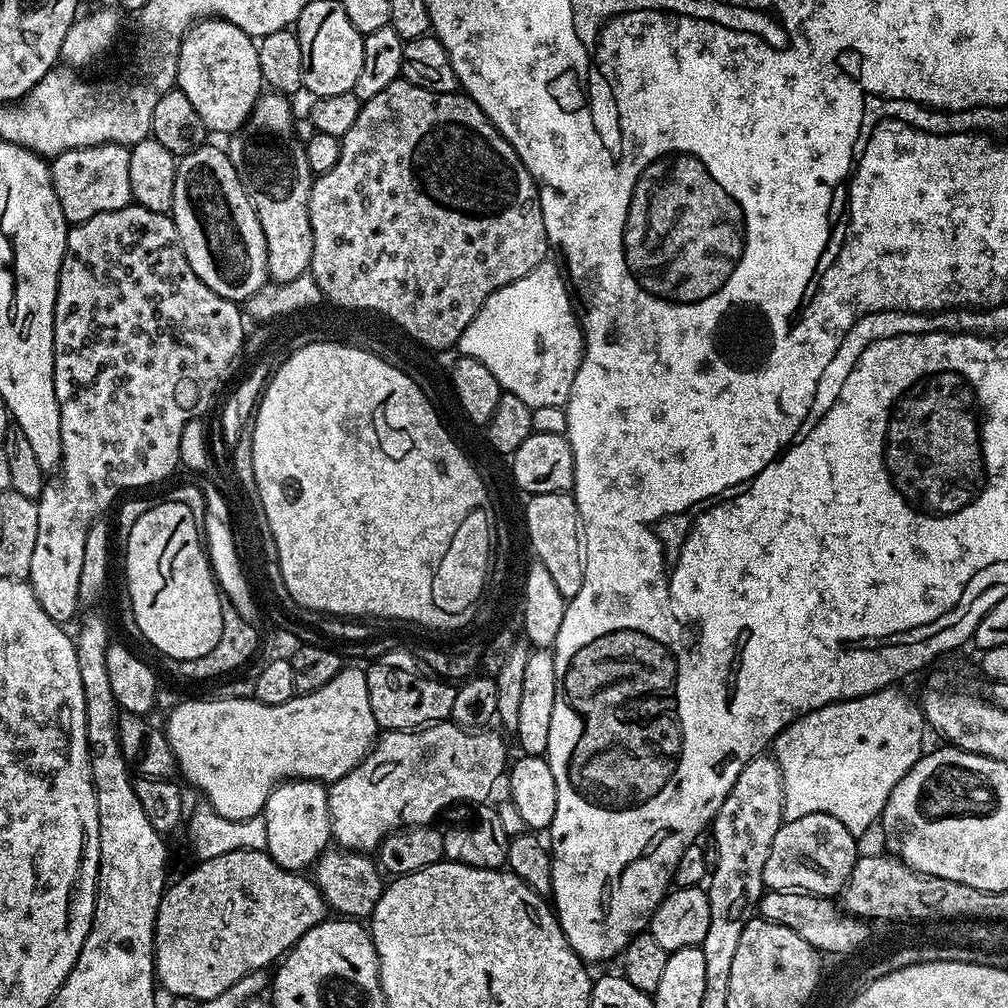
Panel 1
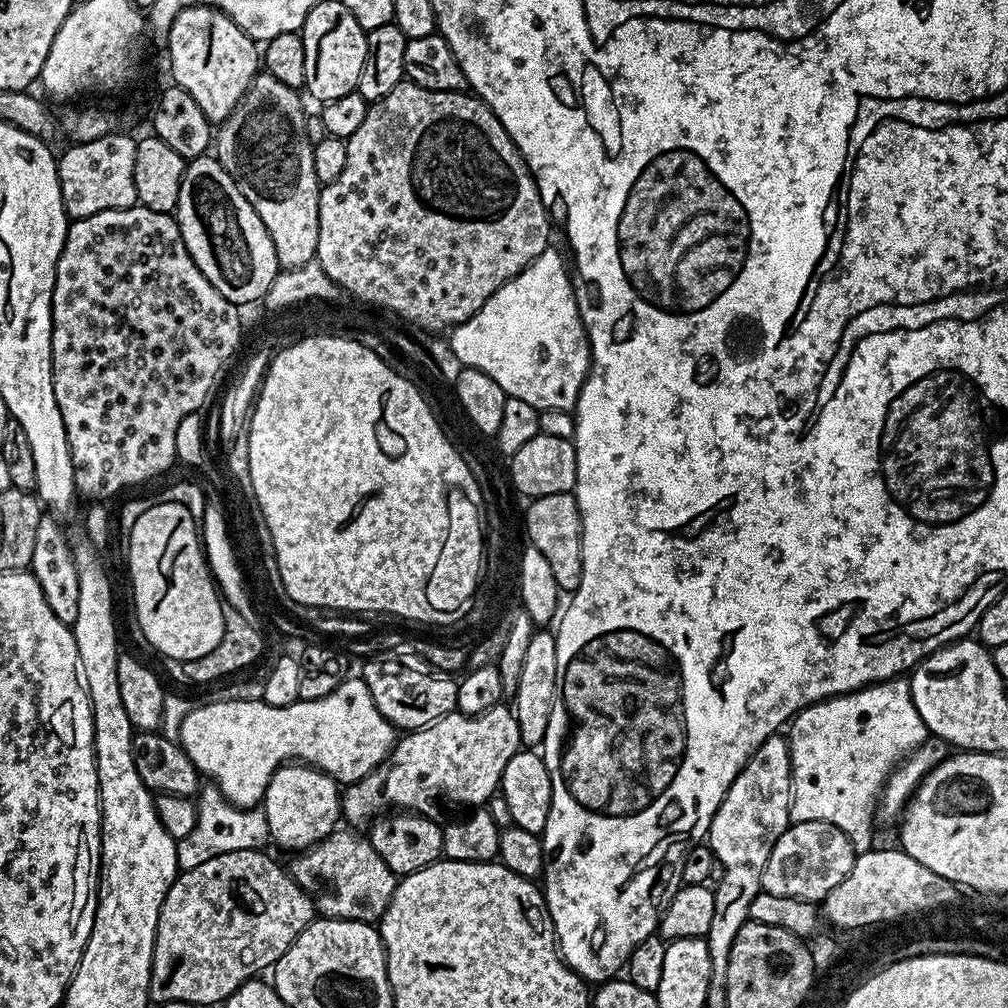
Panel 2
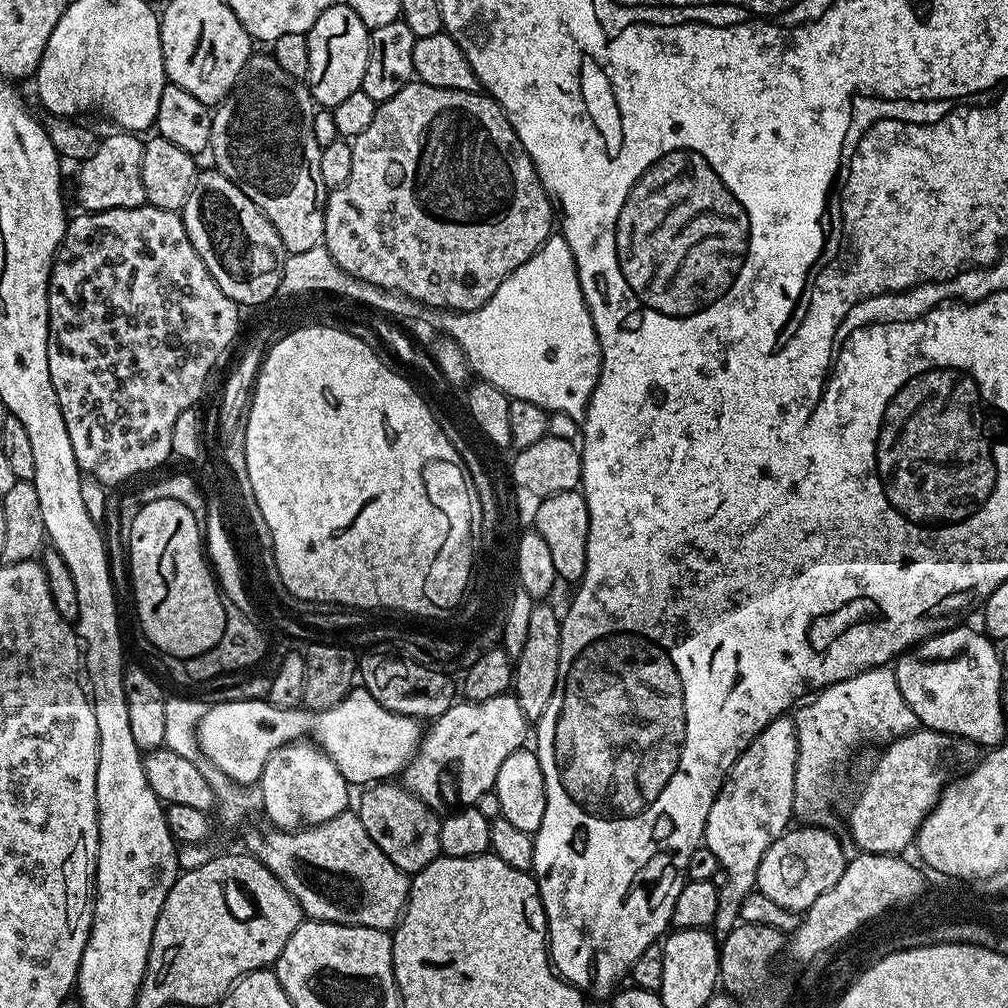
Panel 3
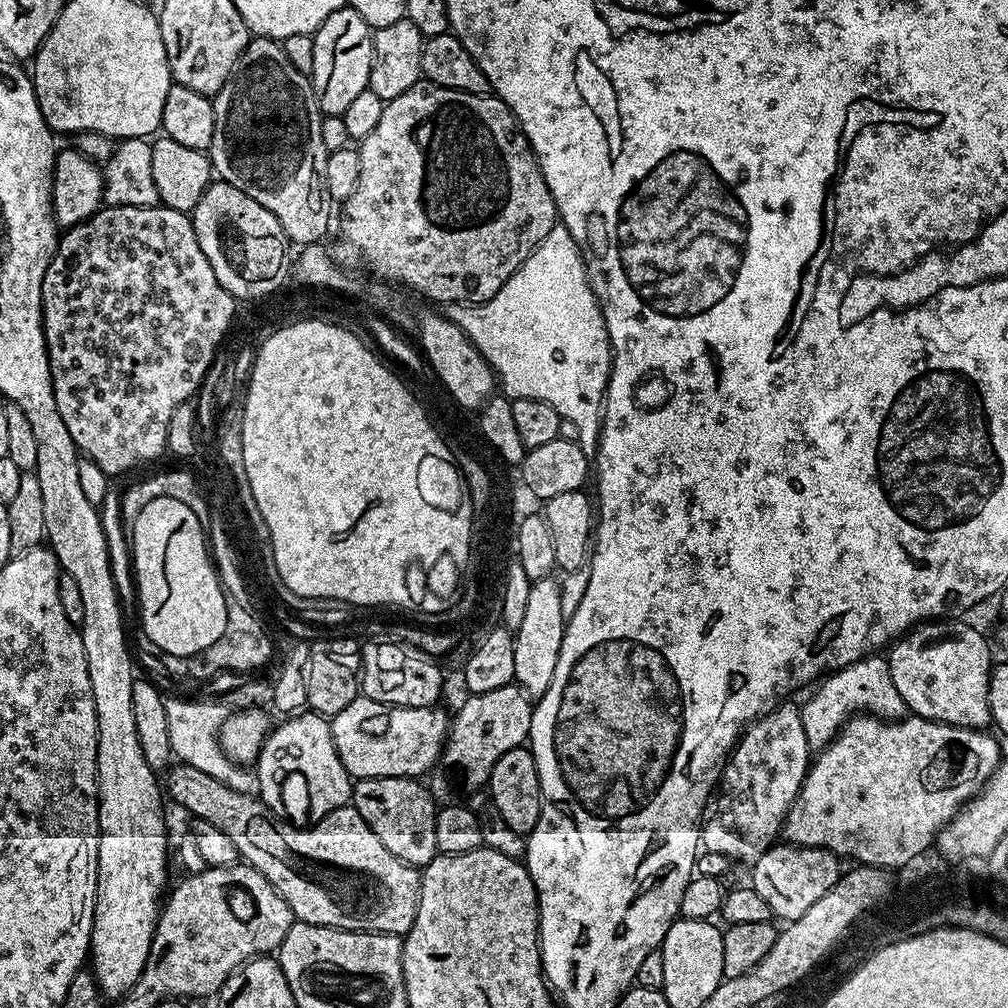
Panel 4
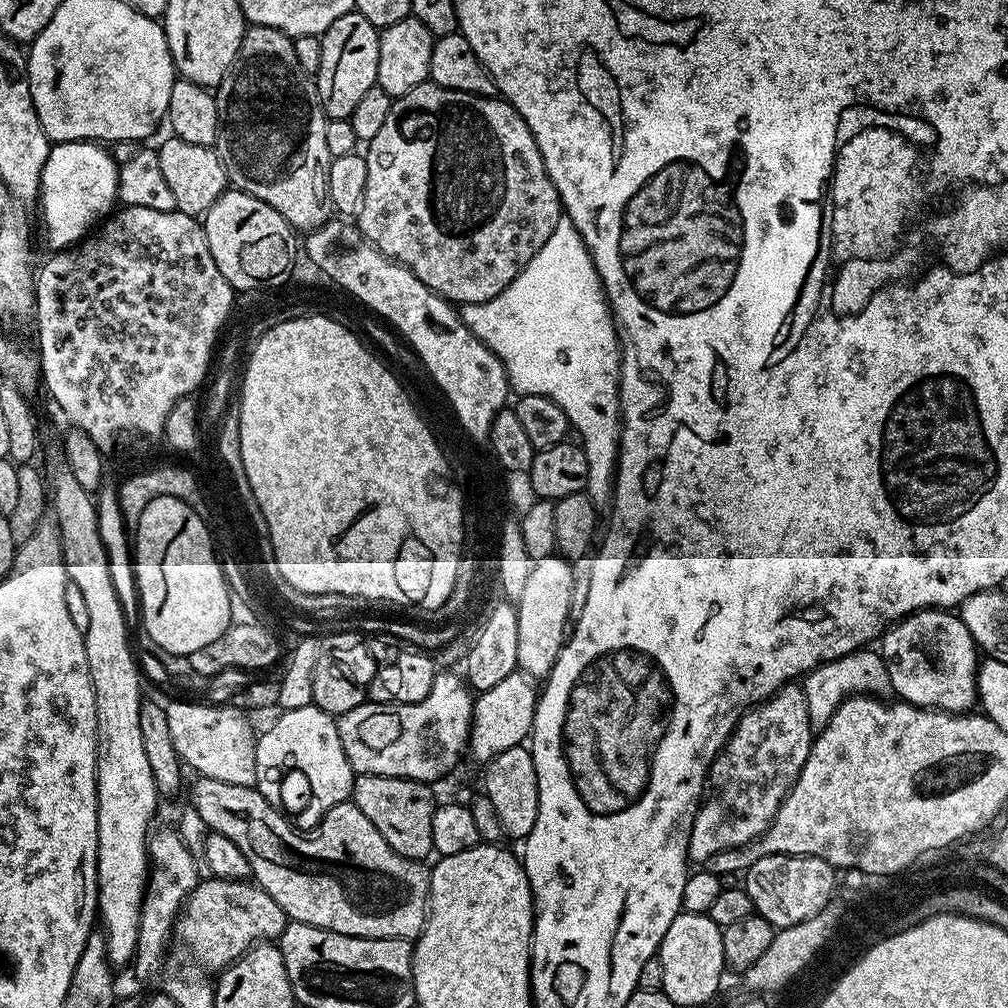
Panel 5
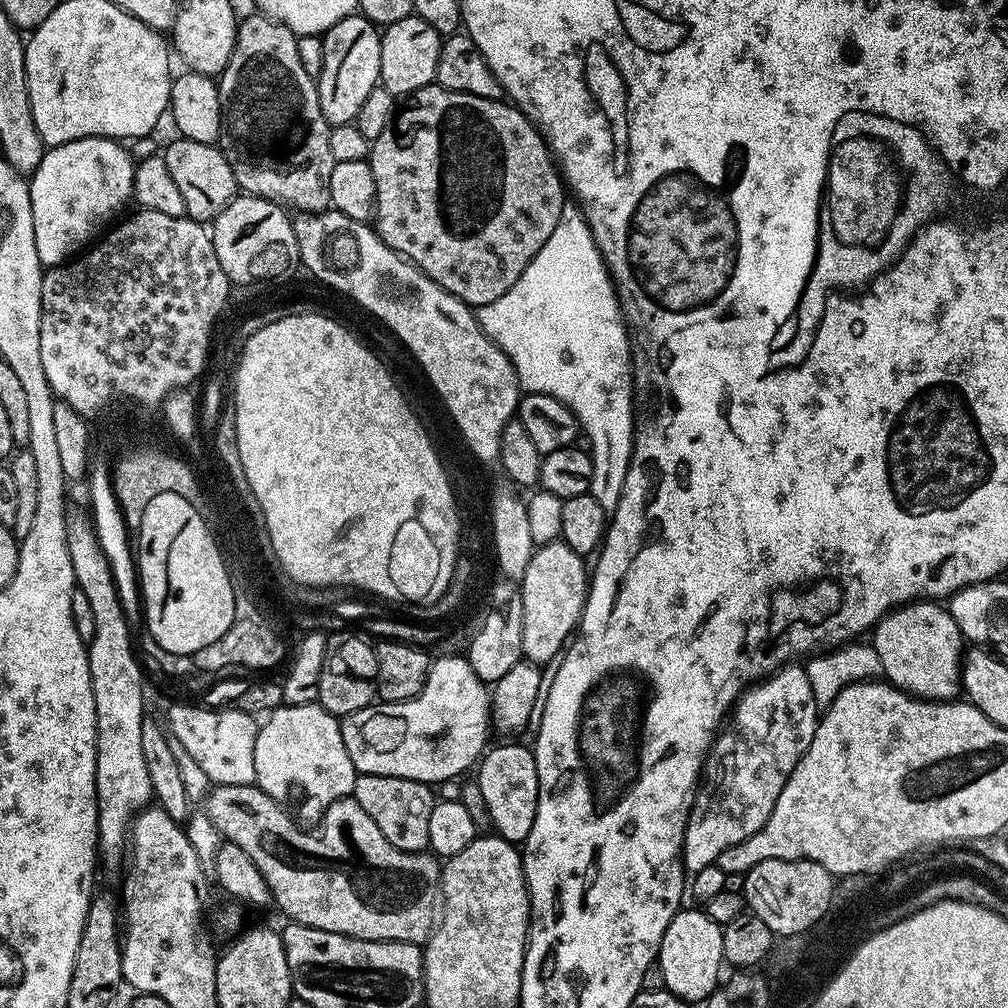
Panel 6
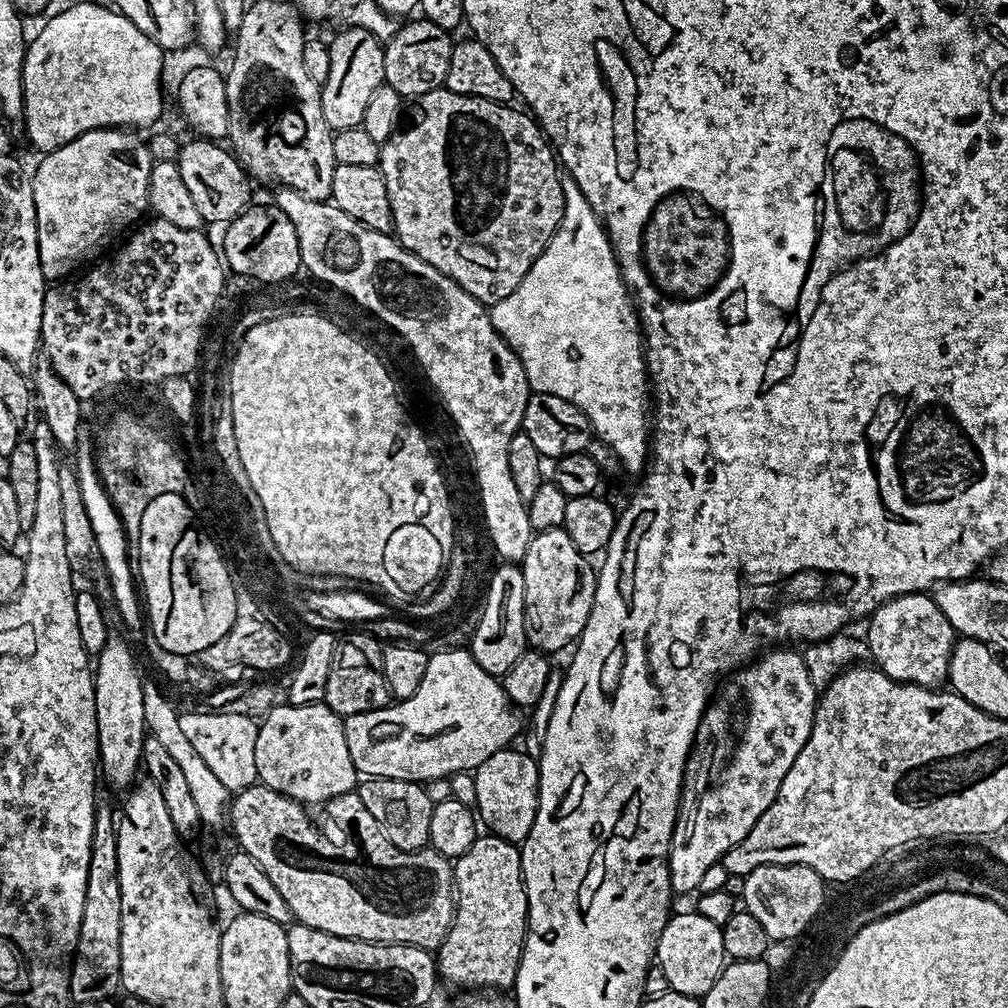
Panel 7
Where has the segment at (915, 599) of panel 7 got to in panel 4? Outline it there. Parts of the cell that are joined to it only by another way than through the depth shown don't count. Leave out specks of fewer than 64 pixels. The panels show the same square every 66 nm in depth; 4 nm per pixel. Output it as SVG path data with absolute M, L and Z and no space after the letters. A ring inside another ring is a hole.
M924 622L913 627L891 645L886 659L890 666L890 678L902 694L905 709L923 720L937 720L939 724L952 724L955 728L987 729L992 724L990 710L990 678L994 667L988 640L976 628L960 622Z

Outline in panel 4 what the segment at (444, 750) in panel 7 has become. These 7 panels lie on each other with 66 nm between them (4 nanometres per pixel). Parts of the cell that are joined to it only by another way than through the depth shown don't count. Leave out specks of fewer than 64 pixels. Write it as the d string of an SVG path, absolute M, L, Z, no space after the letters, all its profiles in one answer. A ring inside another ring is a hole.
M359 695L346 710L331 717L332 741L338 750L338 758L348 775L365 780L375 776L410 776L423 777L423 772L431 770L443 757L444 745L448 738L450 727L449 713L443 712L443 707L431 708L395 708L382 702L374 702L366 695Z

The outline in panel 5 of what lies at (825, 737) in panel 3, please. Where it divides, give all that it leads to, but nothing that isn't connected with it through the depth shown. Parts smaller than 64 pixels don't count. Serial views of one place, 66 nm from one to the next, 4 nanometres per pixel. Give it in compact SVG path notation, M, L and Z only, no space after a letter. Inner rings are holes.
M857 650L837 660L820 664L813 672L803 677L802 687L806 694L810 722L816 730L827 726L840 703L849 700L851 696L884 698L892 692L888 663L876 650Z

